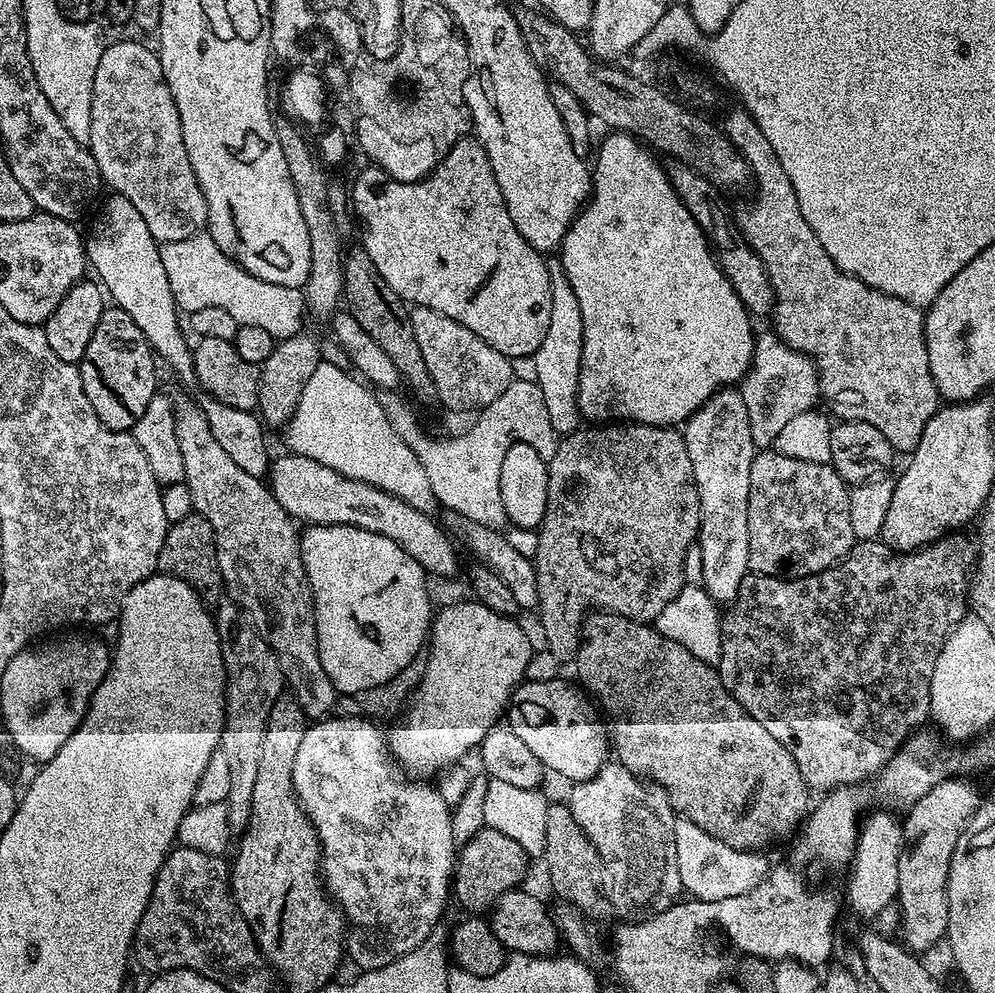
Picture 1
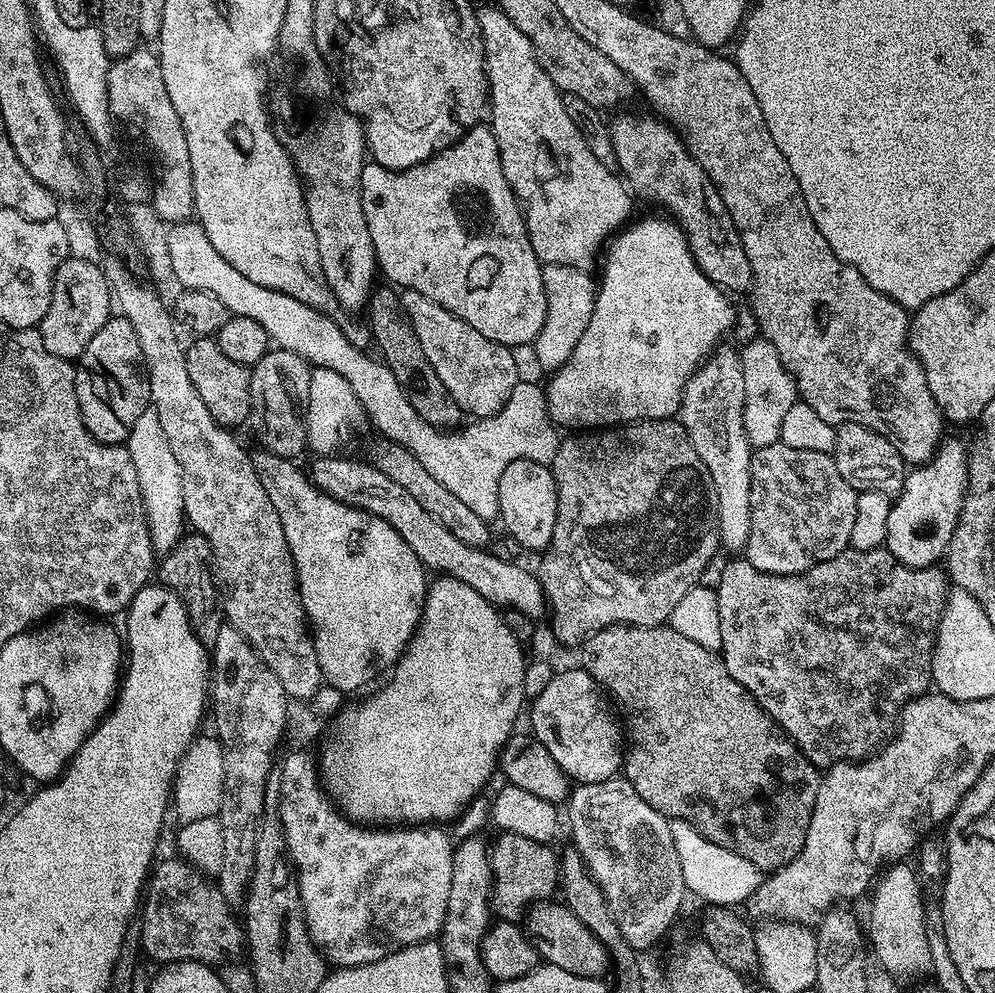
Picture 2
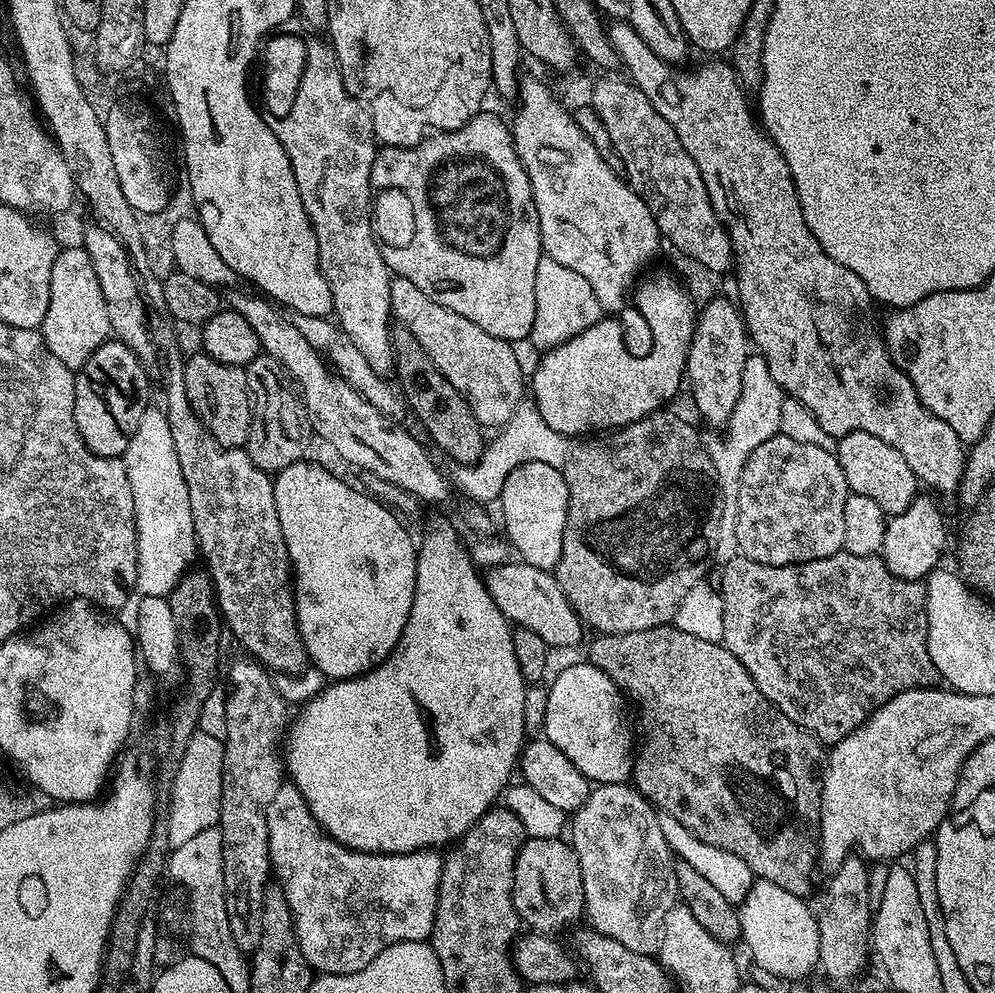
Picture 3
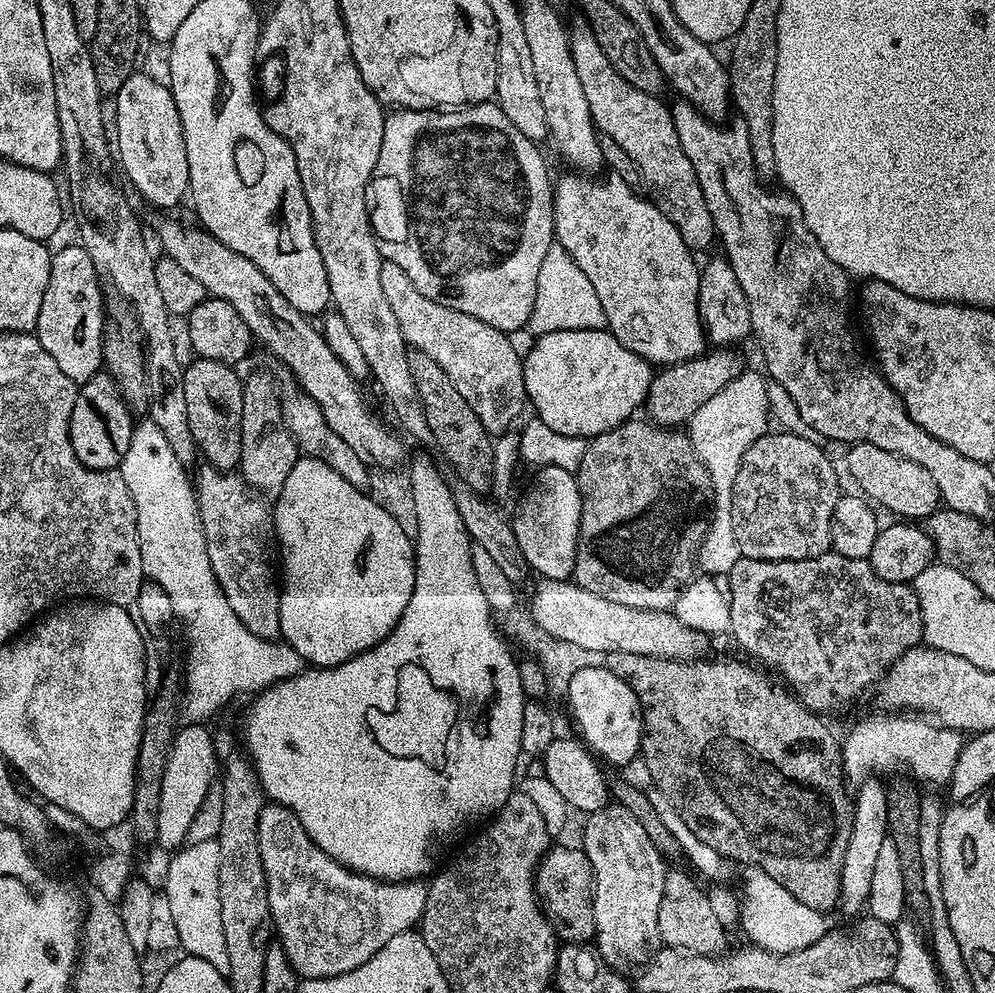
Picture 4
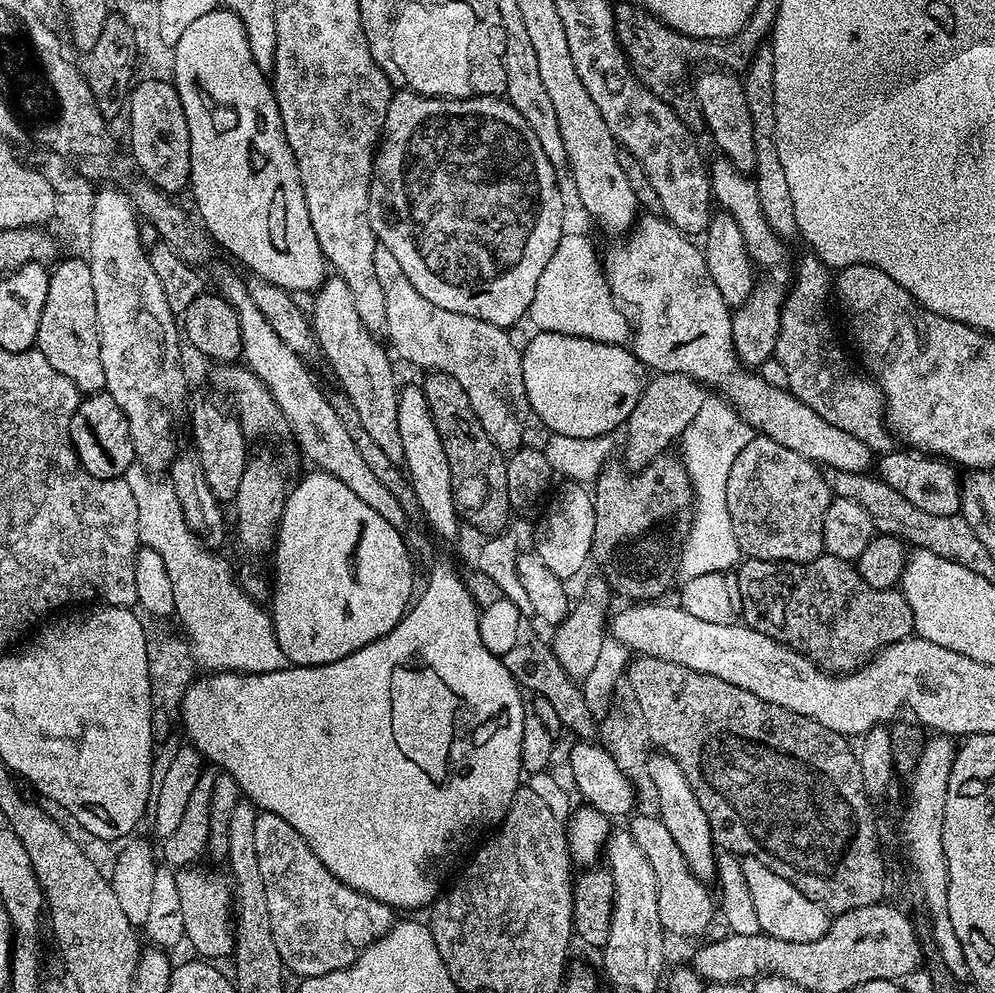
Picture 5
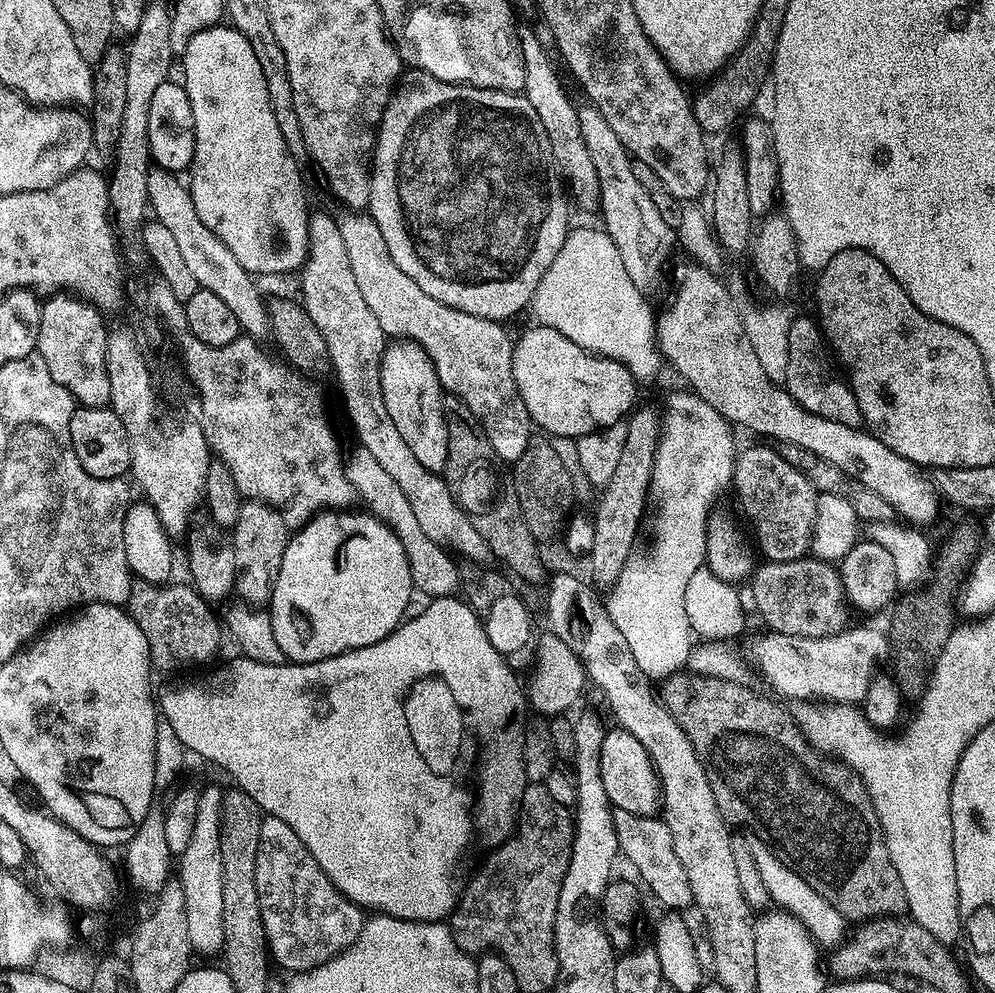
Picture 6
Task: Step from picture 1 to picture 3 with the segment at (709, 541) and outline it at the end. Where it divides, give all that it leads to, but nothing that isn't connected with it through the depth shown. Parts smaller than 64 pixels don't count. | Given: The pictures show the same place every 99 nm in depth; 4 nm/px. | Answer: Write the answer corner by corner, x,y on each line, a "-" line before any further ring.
712,300
699,309
696,318
696,329
692,332
692,341
688,351
686,365
686,384
692,387
692,400
696,403
696,412
708,424
713,424
716,430
723,429
730,414
734,414
734,406
738,404
738,394
742,394
742,370
750,355
750,337
748,328
739,307
728,300

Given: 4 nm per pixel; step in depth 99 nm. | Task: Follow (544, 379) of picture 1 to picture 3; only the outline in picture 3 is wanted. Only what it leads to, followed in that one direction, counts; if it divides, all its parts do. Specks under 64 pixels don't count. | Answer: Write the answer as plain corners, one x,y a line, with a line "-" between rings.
541,255
538,274
534,274
534,326
528,335
537,353
543,354
557,348
601,319
600,303
598,298
594,298
594,290
590,290
586,278
582,278
582,274
574,274
574,270
566,270
566,266
554,262
554,258

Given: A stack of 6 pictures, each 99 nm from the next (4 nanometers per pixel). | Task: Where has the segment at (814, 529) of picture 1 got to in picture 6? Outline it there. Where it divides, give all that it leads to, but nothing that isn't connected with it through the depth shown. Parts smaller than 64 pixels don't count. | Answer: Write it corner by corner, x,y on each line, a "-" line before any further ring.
748,448
739,453
736,458
736,465
734,466
734,470
732,471
732,483
730,485
731,491
736,491
736,504
740,507
740,512
742,515
748,519
748,524
752,527
752,536
751,539
754,541
756,539
755,547
758,549
760,547
760,552
764,555
763,559
765,561
769,560
777,560
778,562
790,562
791,560
803,560
805,557
809,555
811,546
812,546
812,535
814,534
814,522
816,521
816,511
818,510
818,502
816,487
809,482
807,478
800,471
798,471
795,466
793,466
790,462
786,462
786,458
784,457
783,451
777,450
776,452
772,448

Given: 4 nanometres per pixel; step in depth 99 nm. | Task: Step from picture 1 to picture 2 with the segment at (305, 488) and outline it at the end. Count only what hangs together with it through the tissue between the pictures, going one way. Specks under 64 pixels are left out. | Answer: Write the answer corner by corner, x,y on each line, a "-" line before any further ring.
320,454
315,457
310,479
316,487
320,488
327,496
333,496
338,502
360,508
364,512
382,518
402,534
402,542
418,554
424,563
425,569
441,576
453,576
458,582
466,582
470,590
478,590
482,598
495,604
497,608
513,608
522,610
522,614
533,618
544,616
546,601
540,579
535,571
527,572
520,564
507,564
500,556
491,556
491,551
481,548
466,546
466,542
458,542
442,522
430,518
426,510
422,510
419,502
414,502
414,497
408,491
402,490
394,478
386,478
382,470
378,470
375,463
364,460
351,460
348,456
340,454

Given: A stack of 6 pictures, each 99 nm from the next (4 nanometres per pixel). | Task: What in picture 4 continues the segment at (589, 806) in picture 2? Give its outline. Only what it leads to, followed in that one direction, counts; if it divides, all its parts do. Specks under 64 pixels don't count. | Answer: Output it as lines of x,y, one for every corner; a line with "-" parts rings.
617,802
587,813
582,847
592,867
592,905
596,935
594,947
607,964
617,970
639,969
660,951
658,906
666,890
670,868
650,842
645,827

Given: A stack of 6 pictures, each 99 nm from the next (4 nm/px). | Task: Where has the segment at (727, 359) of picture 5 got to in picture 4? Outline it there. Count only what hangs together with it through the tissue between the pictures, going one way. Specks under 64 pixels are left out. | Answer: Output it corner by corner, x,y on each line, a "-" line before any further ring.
592,174
572,175
576,176
564,176
560,181
557,179
552,190
554,230
556,231
554,240
555,243
562,246
562,250
566,250
566,254
570,254
570,258
574,258
578,270
582,270
582,274
586,274
586,278
590,278
590,286
594,286
594,294
598,294
598,302
602,302
607,331
611,332
614,338
618,338
618,342
622,342
622,346
626,346
653,366
667,366
676,364
680,360
695,360
705,355
704,324
700,321
700,311
698,310
698,286
702,268
699,263
696,265
696,260
692,257
695,256
693,249
688,248
686,242
682,242
682,234
678,234
678,226
674,226
674,222
670,222
670,218
666,218
666,214
662,214
662,210
658,210
658,206
654,206
651,200
637,194
630,186
626,186
626,182
622,182
622,178
609,175
608,180
600,181
595,180
592,177
595,175

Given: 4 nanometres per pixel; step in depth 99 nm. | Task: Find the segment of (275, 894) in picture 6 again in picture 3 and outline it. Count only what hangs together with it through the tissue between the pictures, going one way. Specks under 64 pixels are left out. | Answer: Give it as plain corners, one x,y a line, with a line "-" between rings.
291,782
280,784
274,793
266,810
266,830
275,883
284,892
298,946
308,965
317,973
354,974
362,970
362,966
374,962
386,946
411,940
427,941
431,937
444,869
441,853
436,853
439,851
355,852
324,831
314,814
310,814
306,798
302,798

